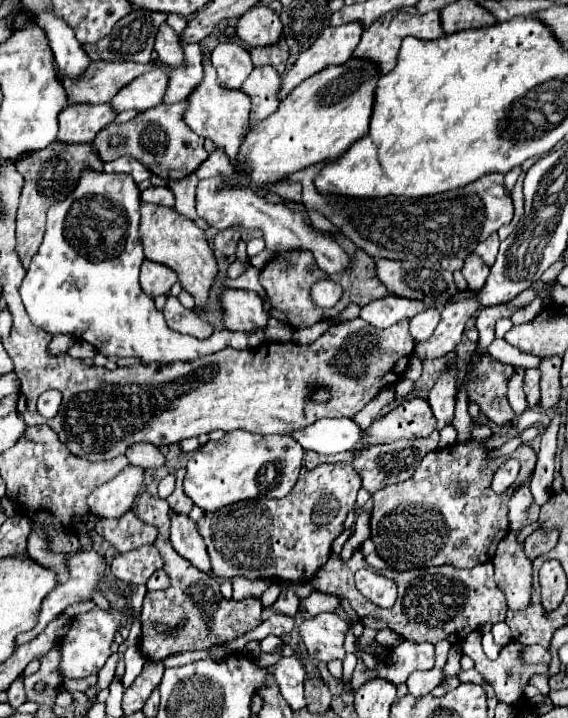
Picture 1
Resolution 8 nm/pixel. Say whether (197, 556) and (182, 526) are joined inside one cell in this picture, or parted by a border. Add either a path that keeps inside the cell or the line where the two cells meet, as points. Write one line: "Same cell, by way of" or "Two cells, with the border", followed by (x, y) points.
Same cell, by way of (192, 539)

